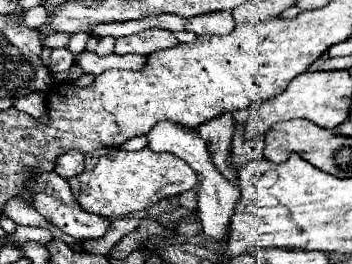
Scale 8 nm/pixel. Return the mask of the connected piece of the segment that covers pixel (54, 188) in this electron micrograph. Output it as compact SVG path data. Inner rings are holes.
M35 172L33 174L33 180L35 182L31 188L33 192L33 200L35 200L35 210L47 218L49 222L53 222L61 232L73 236L75 240L87 240L87 238L103 238L105 232L109 230L111 222L107 218L101 218L101 216L95 216L95 214L89 214L85 210L81 210L79 202L73 198L71 190L69 190L69 182L65 178L61 178L59 174L55 172Z

